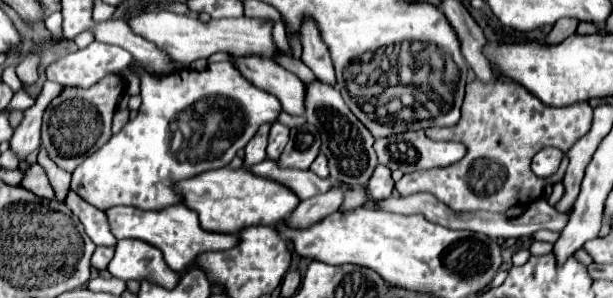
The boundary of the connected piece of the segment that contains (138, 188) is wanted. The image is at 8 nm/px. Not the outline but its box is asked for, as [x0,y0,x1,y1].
[71,61,281,211]

